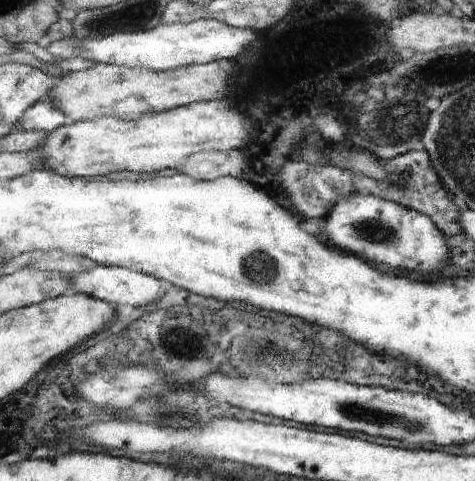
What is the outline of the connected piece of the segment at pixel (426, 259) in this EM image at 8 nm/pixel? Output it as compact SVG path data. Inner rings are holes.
M372 195L342 197L330 212L320 236L330 246L358 255L380 269L390 268L416 278L428 277L426 274L432 270L442 268L450 254L446 236L428 215Z

